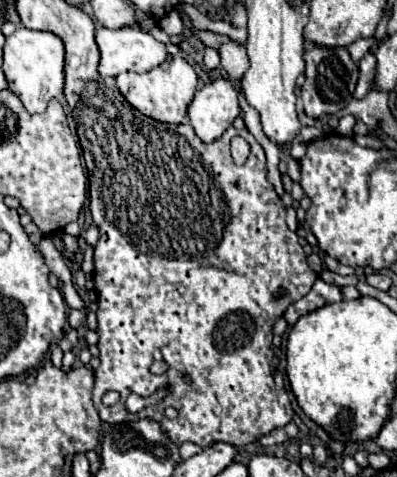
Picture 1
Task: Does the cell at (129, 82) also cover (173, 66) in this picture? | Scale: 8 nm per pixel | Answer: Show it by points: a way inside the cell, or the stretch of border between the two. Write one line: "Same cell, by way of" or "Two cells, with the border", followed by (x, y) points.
Same cell, by way of (149, 85), (169, 81)

